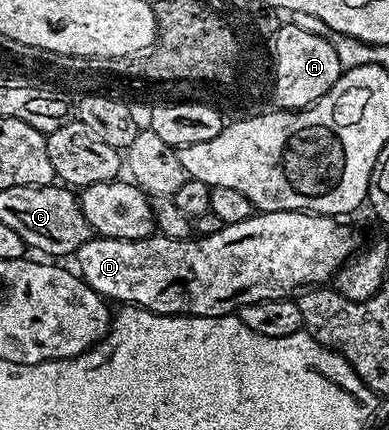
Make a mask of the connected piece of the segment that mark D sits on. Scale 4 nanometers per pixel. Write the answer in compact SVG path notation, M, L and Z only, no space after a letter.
M284 209L281 211L273 211L272 213L259 211L241 223L224 225L221 231L217 231L217 235L209 235L208 237L192 235L185 241L167 238L162 235L152 235L145 239L137 239L136 241L95 235L74 253L73 261L79 264L79 266L77 266L77 272L79 276L82 277L84 283L89 287L93 287L93 291L97 291L100 297L110 299L112 302L115 300L119 301L118 303L138 305L139 308L148 309L154 313L170 313L181 317L225 317L234 314L243 305L248 305L249 303L261 303L265 299L290 298L292 295L298 294L301 287L326 286L328 282L334 278L335 272L338 271L346 261L350 261L357 252L355 233L349 226L342 225L343 223L342 220L333 217L325 217L321 213L302 213L301 211L285 211Z

